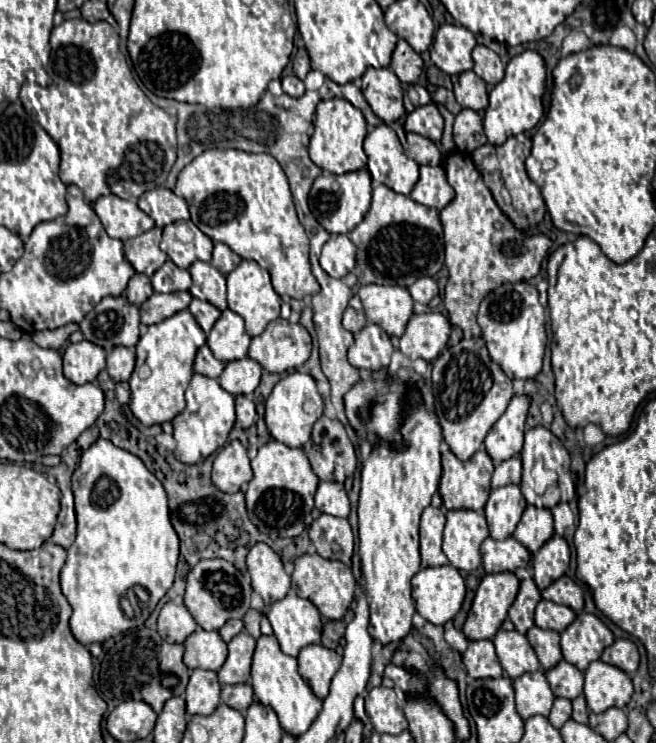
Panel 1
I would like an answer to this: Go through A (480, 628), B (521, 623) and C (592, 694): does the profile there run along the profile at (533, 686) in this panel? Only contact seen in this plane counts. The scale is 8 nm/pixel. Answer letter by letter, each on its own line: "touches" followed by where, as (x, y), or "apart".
A: apart
B: apart
C: apart

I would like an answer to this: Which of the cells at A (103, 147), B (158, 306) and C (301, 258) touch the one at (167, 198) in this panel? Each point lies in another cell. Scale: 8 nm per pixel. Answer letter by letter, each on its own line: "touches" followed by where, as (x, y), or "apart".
A: touches (149, 190)
B: apart
C: touches (185, 200)

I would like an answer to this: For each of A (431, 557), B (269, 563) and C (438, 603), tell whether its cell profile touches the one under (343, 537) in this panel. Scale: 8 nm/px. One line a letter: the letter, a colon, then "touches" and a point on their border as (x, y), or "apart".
A: apart
B: apart
C: apart

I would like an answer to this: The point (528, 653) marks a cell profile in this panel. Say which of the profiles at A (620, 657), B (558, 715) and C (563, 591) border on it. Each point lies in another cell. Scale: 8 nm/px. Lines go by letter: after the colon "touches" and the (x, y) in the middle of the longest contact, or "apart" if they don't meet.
A: apart
B: apart
C: apart

